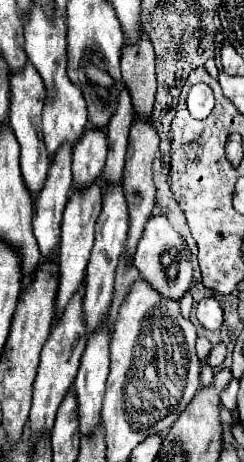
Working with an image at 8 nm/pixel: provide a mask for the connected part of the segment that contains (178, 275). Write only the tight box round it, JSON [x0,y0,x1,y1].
[133,216,191,302]

